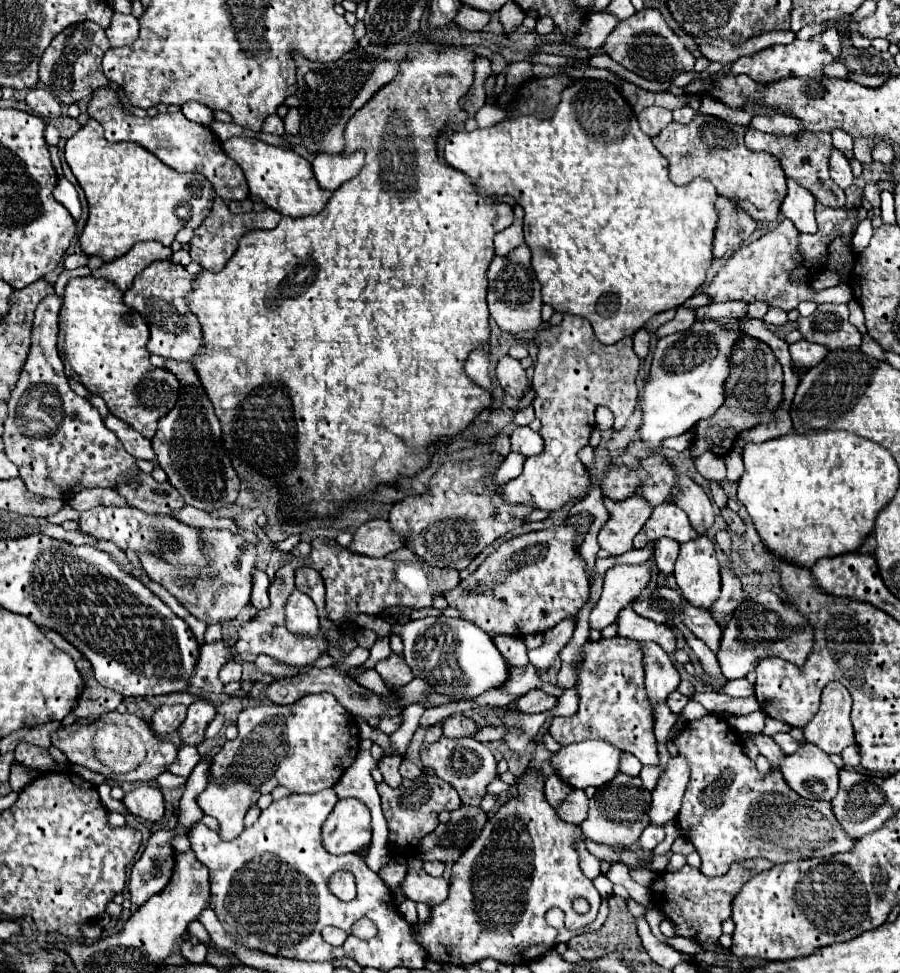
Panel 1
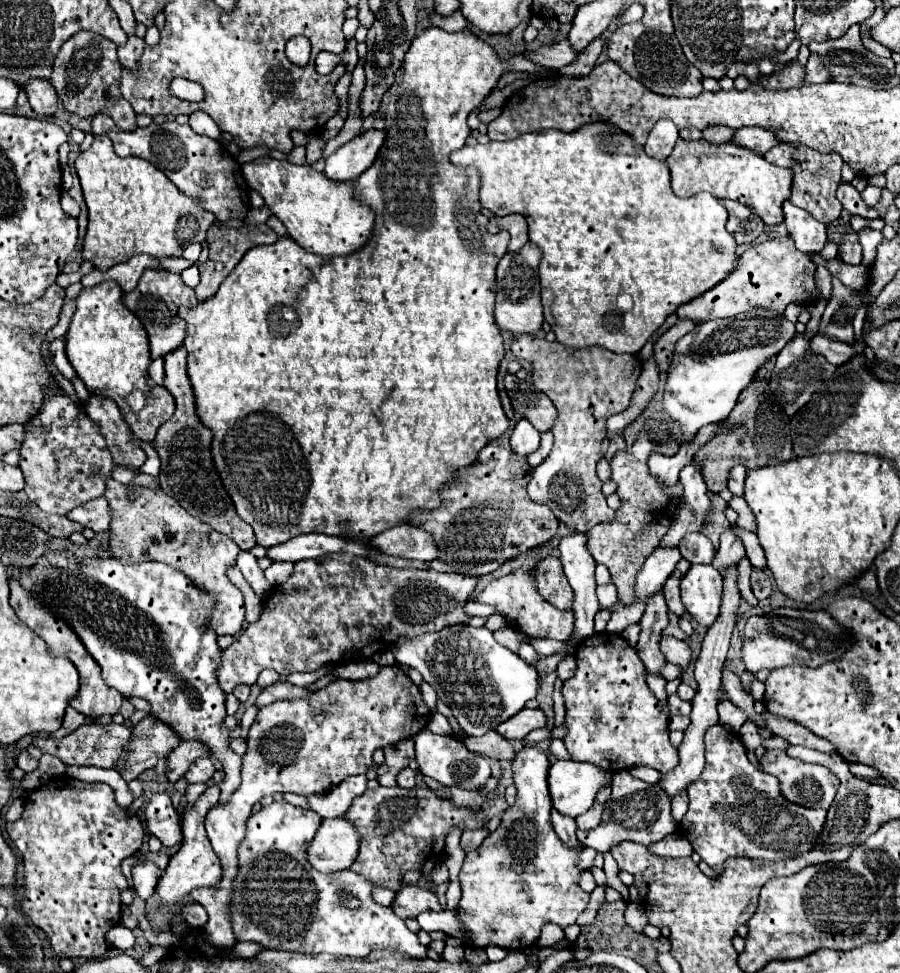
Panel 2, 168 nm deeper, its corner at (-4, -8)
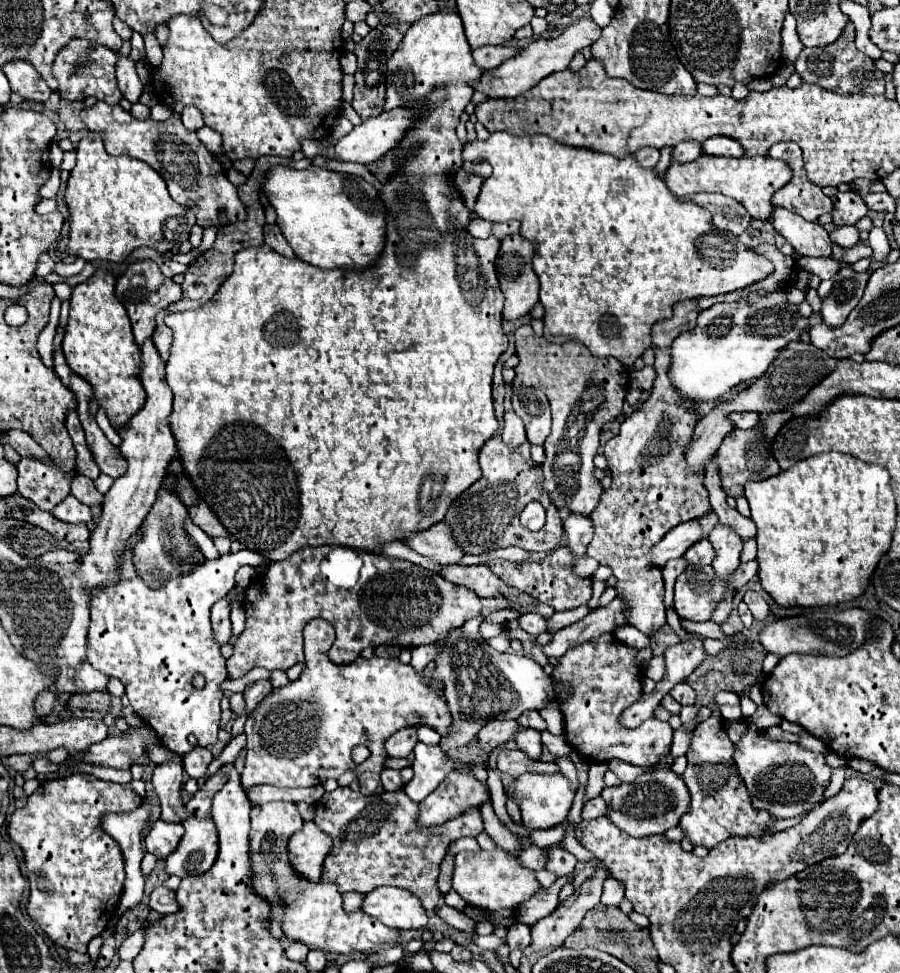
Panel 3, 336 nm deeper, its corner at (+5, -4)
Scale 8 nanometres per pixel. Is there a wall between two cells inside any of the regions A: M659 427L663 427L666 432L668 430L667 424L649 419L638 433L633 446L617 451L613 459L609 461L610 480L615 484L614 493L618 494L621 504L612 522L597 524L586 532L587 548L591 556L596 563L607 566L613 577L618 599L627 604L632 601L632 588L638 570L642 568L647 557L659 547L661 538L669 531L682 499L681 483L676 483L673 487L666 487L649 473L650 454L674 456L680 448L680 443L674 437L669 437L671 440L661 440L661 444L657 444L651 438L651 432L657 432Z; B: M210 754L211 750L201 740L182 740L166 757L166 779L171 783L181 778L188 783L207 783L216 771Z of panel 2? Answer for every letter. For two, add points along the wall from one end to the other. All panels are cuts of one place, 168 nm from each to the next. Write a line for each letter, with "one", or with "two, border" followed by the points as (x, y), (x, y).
A: one
B: two, border (208, 757), (198, 757), (184, 772), (184, 777)

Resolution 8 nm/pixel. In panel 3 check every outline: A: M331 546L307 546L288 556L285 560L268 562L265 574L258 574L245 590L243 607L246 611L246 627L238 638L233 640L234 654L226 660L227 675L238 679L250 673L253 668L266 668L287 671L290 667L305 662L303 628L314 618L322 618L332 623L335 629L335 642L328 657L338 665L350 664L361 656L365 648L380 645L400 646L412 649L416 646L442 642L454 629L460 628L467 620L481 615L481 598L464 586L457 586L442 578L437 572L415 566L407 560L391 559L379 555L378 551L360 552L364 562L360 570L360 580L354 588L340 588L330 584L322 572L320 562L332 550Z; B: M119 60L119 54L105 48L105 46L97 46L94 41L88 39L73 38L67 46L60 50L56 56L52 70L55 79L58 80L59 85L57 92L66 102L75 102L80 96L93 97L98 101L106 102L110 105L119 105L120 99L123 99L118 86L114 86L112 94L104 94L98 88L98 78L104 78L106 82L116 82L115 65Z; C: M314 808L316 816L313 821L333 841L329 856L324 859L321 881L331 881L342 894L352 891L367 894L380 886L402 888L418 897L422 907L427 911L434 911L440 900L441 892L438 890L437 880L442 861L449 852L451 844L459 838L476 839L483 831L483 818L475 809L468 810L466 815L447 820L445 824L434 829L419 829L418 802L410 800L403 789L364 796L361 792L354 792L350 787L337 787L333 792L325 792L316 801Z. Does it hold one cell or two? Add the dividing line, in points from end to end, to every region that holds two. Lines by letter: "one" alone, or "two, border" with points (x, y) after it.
A: one
B: one
C: one

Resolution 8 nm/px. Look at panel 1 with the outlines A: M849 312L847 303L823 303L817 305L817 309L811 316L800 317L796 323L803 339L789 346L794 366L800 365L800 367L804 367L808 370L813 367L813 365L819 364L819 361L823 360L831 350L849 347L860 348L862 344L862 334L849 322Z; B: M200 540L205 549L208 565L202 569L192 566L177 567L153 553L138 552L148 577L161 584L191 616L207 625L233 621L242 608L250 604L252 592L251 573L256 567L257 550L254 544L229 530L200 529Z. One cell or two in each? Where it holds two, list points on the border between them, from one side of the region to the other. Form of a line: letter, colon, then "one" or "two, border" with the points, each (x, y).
A: two, border (803, 339), (824, 345), (829, 351)
B: one

